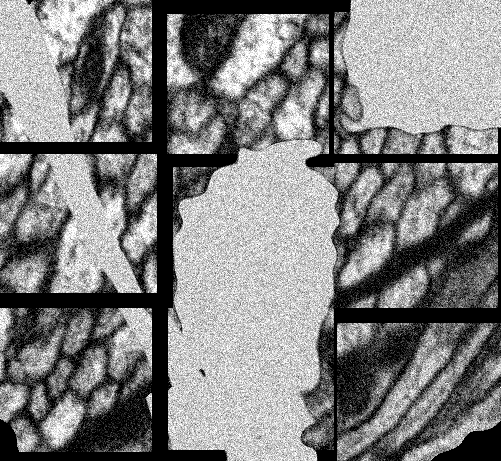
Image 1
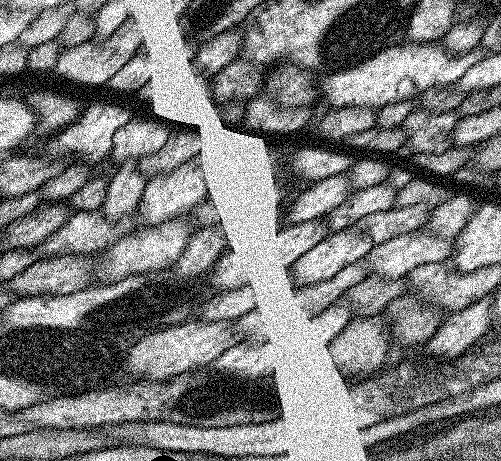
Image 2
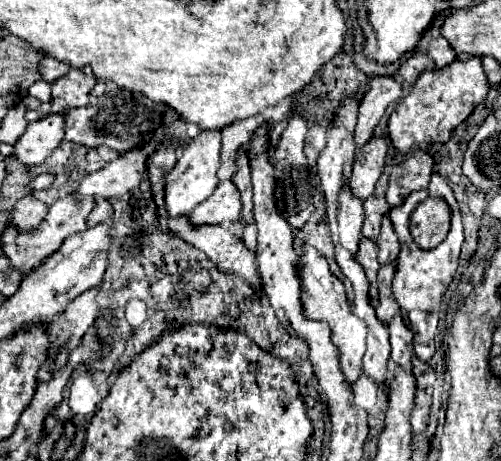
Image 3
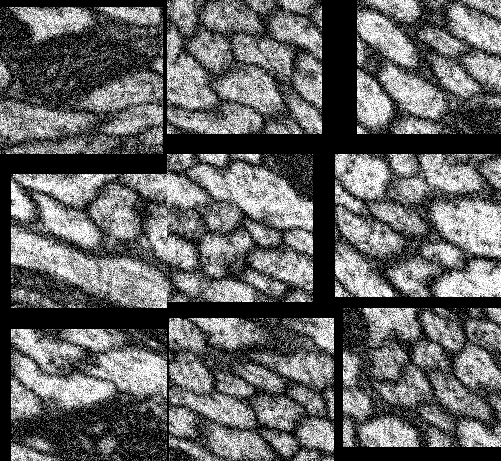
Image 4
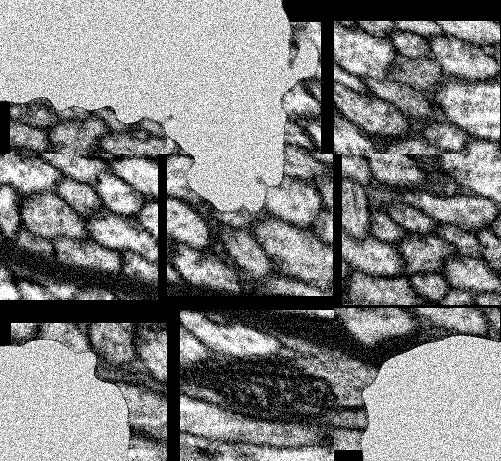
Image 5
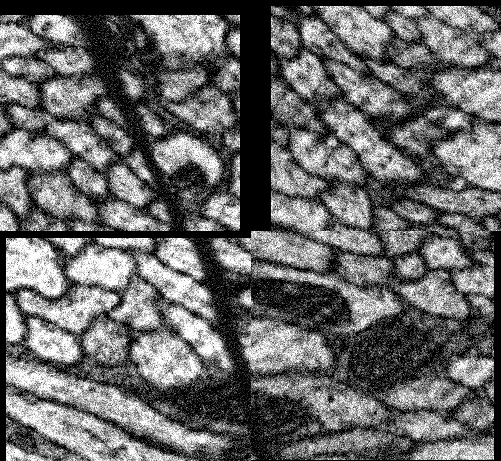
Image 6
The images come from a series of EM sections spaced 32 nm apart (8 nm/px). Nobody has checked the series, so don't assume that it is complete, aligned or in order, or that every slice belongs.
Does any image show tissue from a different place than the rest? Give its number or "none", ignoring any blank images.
3

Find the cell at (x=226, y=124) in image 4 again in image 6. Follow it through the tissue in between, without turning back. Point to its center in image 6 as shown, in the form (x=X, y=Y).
(x=77, y=312)

